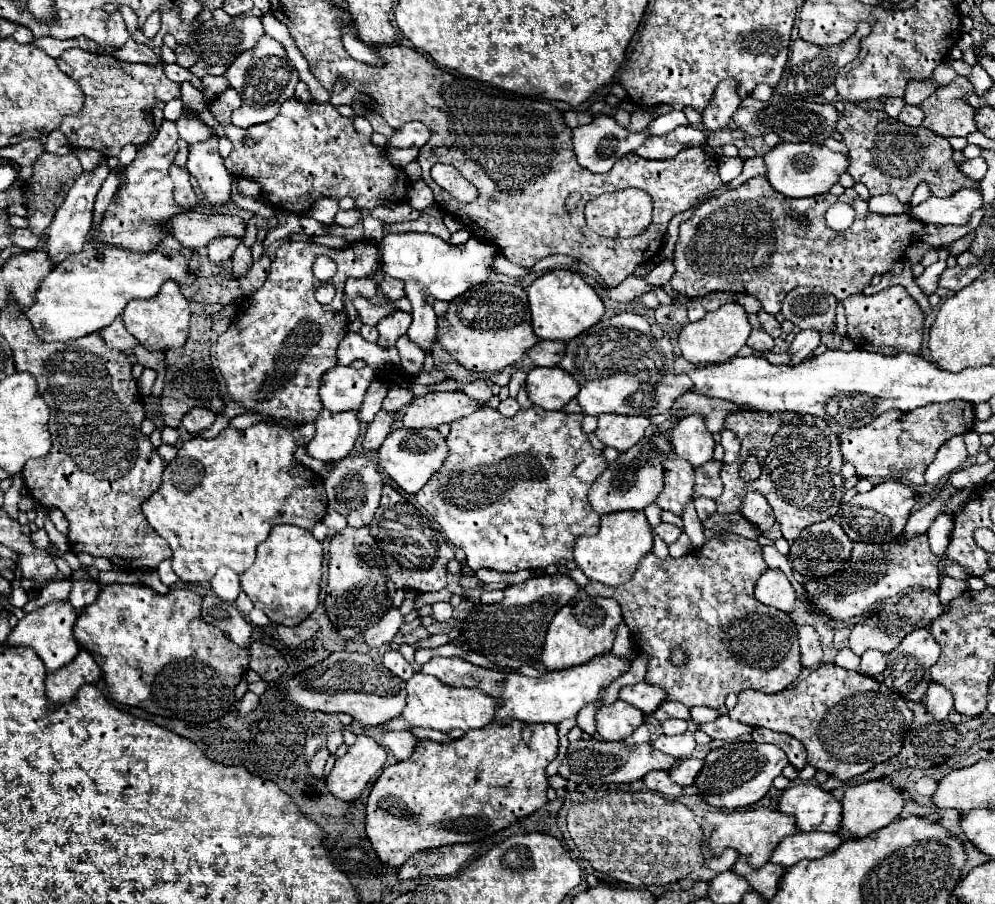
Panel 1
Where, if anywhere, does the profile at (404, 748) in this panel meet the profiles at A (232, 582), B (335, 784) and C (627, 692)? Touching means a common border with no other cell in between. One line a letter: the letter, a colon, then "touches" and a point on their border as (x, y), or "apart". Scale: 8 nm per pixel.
A: apart
B: touches (383, 746)
C: apart

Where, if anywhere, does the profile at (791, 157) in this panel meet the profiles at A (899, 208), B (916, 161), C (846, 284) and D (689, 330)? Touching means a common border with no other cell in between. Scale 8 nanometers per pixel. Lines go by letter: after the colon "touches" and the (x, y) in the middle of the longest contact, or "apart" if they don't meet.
A: apart
B: touches (848, 163)
C: touches (789, 196)
D: apart

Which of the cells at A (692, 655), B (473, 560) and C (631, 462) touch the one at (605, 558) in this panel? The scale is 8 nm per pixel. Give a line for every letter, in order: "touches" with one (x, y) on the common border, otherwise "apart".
A: touches (625, 582)
B: touches (585, 535)
C: touches (622, 510)

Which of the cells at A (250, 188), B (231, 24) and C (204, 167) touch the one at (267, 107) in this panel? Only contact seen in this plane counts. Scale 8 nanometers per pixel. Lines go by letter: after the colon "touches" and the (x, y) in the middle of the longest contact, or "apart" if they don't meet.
A: apart
B: touches (243, 52)
C: apart

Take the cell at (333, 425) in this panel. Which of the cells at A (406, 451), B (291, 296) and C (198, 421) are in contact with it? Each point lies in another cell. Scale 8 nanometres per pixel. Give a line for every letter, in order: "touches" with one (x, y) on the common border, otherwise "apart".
A: apart
B: touches (318, 416)
C: apart

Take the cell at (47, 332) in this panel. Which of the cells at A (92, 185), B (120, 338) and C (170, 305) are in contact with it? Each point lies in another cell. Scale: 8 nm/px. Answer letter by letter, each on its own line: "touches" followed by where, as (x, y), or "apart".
A: touches (69, 256)
B: touches (110, 323)
C: touches (153, 296)

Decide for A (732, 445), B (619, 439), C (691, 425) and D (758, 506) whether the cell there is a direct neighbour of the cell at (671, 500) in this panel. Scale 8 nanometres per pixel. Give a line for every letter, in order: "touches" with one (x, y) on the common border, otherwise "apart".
A: apart
B: apart
C: touches (683, 459)
D: apart

